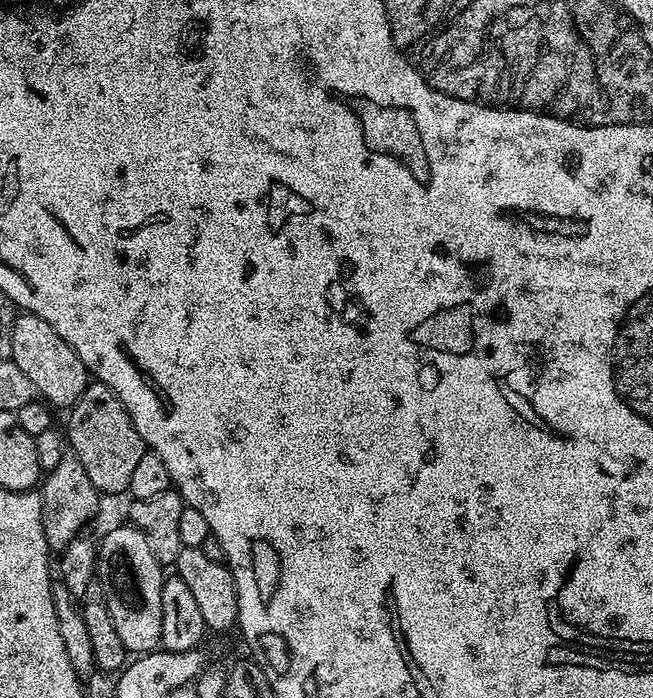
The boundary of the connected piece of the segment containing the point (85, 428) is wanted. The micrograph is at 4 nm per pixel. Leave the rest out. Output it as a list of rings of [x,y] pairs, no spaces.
[[[99,382],[89,383],[88,389],[72,405],[67,416],[67,447],[71,455],[76,456],[78,462],[82,462],[82,470],[86,470],[86,475],[90,477],[90,482],[94,482],[96,491],[101,494],[109,492],[112,496],[119,492],[127,493],[130,478],[146,451],[146,445],[138,430],[134,430],[134,422],[114,390]]]

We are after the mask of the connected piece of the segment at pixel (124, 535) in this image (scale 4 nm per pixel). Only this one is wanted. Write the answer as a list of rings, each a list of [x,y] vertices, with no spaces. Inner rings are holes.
[[[121,523],[121,528],[112,528],[101,539],[96,554],[96,576],[114,622],[118,638],[129,654],[155,652],[161,647],[162,638],[162,586],[166,579],[165,565],[154,558],[146,534],[133,528],[131,524]]]

